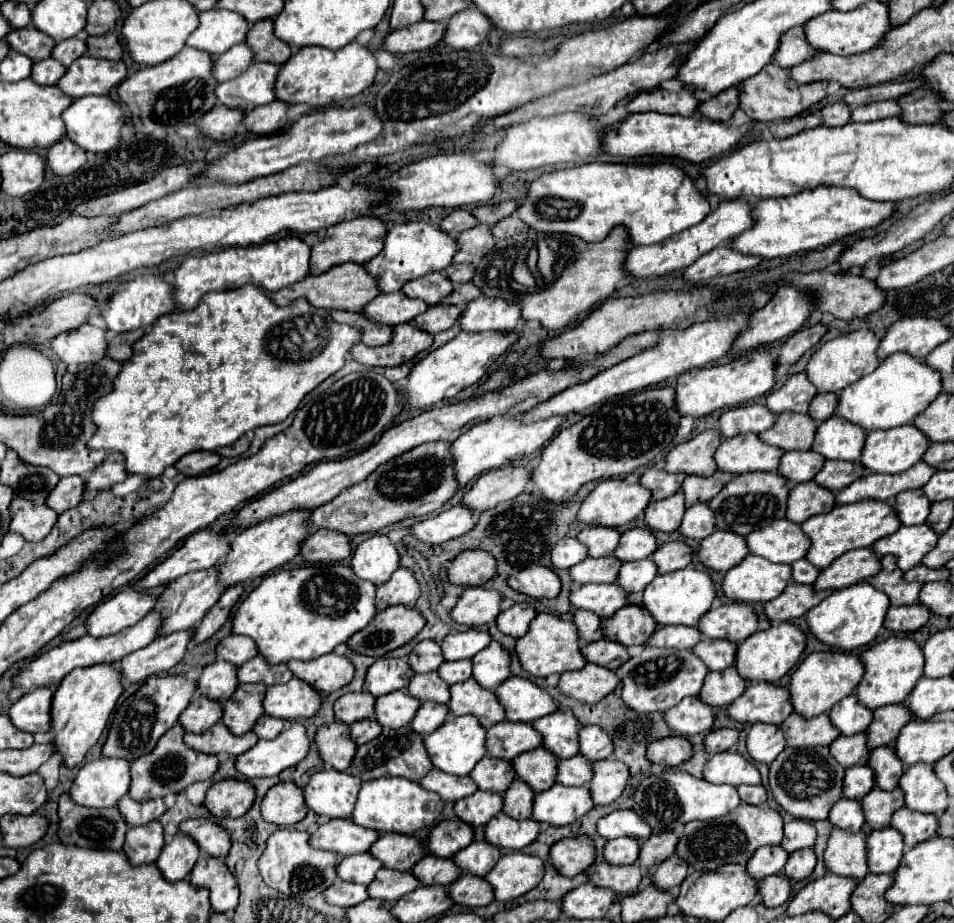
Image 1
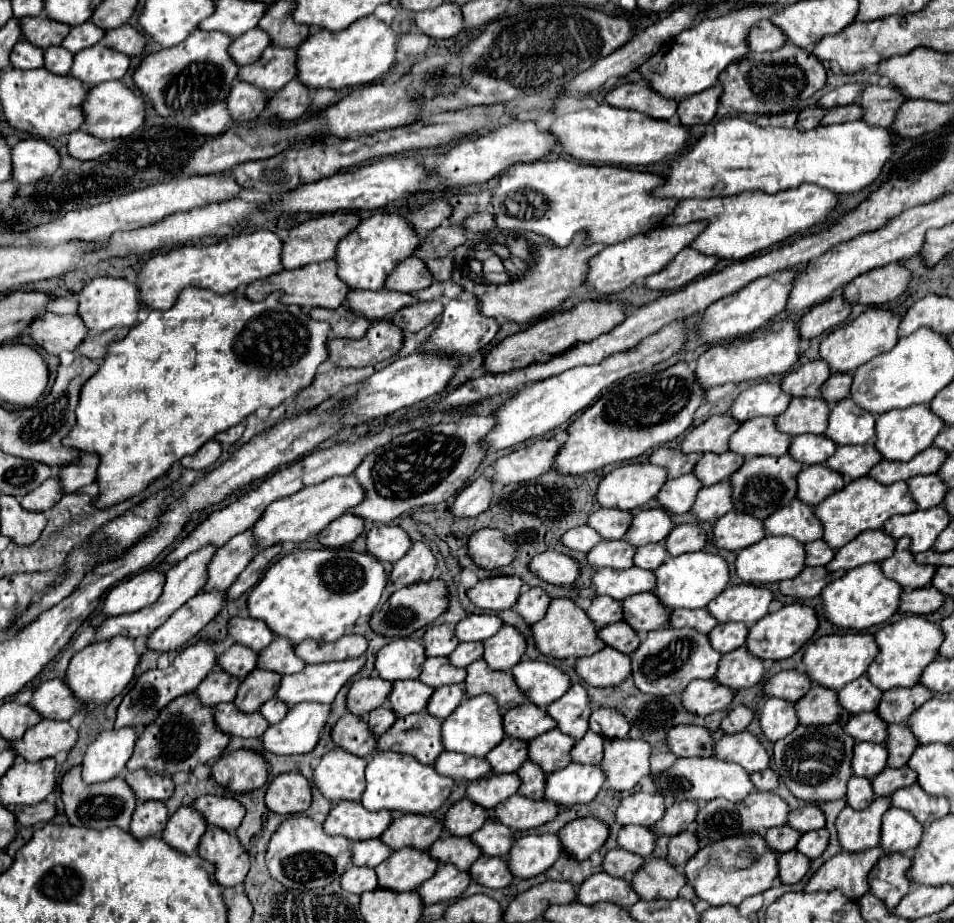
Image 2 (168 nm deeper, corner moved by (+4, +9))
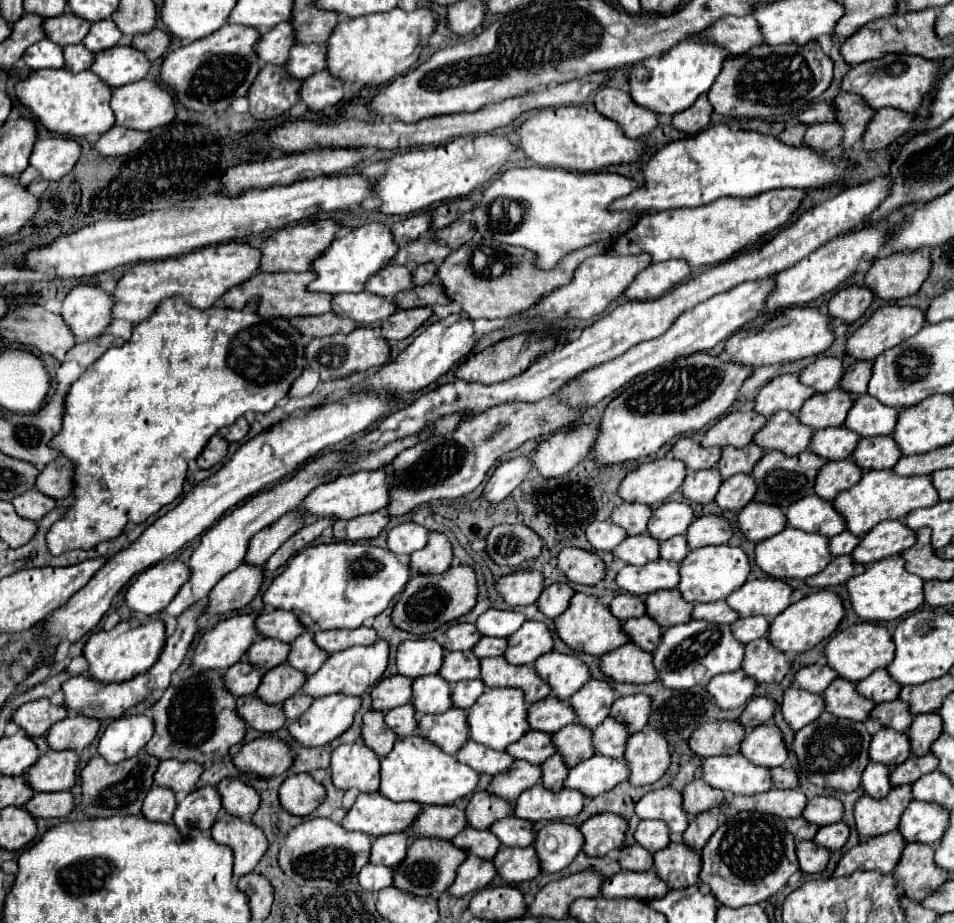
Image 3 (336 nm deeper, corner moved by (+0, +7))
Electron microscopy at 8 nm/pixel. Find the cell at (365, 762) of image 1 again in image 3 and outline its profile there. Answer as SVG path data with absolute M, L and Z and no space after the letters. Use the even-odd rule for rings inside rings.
M452 707L440 715L420 717L418 733L426 739L432 739L446 753L458 753L460 747L470 739L468 731L468 713L460 707Z

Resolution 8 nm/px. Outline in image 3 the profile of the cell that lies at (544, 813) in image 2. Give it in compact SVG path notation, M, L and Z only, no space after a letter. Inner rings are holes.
M542 783L526 789L516 799L514 815L528 821L556 821L574 817L584 807L584 795L574 789L550 791Z

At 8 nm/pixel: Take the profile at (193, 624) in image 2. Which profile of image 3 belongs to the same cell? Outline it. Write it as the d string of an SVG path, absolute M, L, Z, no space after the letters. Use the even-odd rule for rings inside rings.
M242 563L238 569L224 575L208 595L208 607L204 615L220 615L248 605L264 581L264 565Z

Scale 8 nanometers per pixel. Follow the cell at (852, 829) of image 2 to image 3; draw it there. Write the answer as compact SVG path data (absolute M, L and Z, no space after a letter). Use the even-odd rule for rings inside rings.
M910 785L892 787L890 793L882 799L862 795L854 807L856 829L860 837L876 837L894 831L900 823L900 815L904 813L906 805L910 805L910 801L912 801Z

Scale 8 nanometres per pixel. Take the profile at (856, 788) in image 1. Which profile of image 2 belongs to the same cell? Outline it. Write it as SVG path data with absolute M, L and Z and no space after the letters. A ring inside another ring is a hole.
M858 743L852 757L852 773L874 779L886 767L886 747L876 743Z

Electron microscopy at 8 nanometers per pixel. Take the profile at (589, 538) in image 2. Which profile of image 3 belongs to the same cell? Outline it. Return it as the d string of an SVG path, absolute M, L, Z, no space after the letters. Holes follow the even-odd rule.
M594 521L586 529L586 537L596 551L612 551L628 537L628 533L612 521Z

